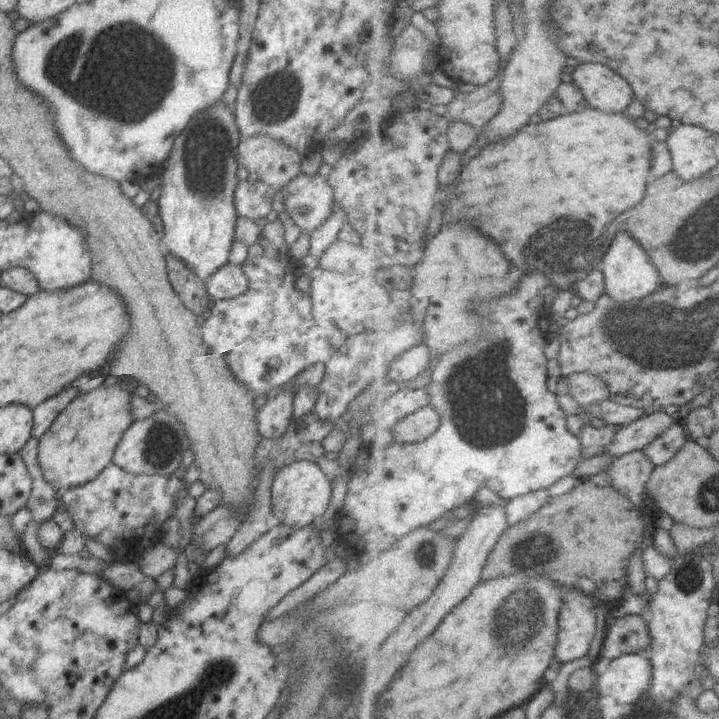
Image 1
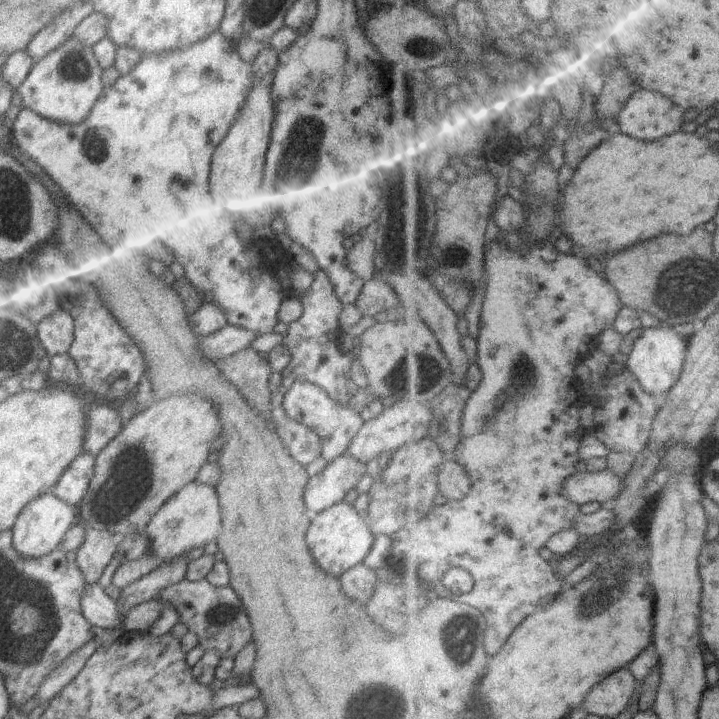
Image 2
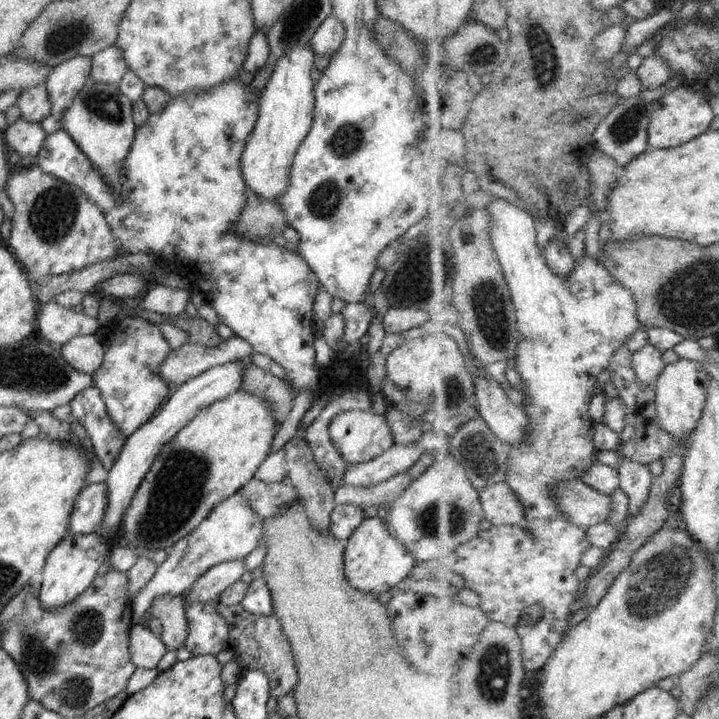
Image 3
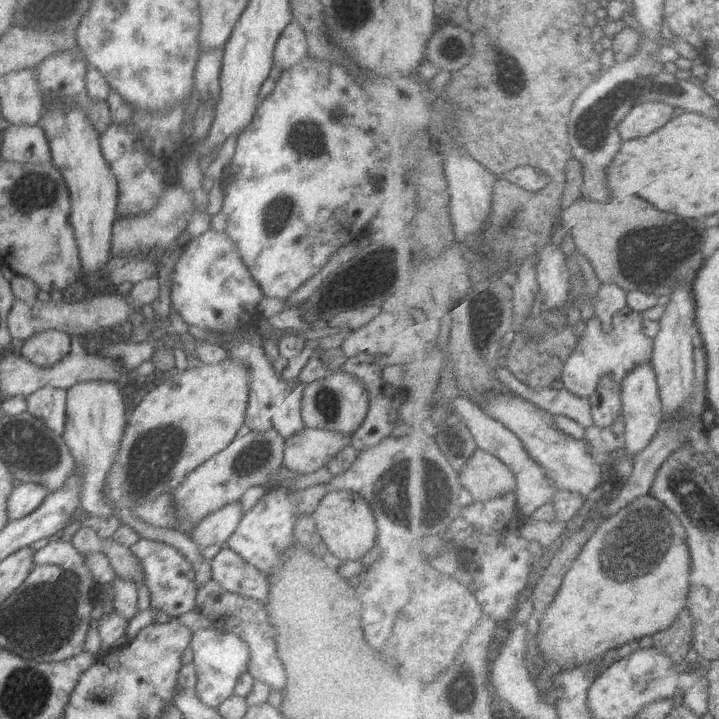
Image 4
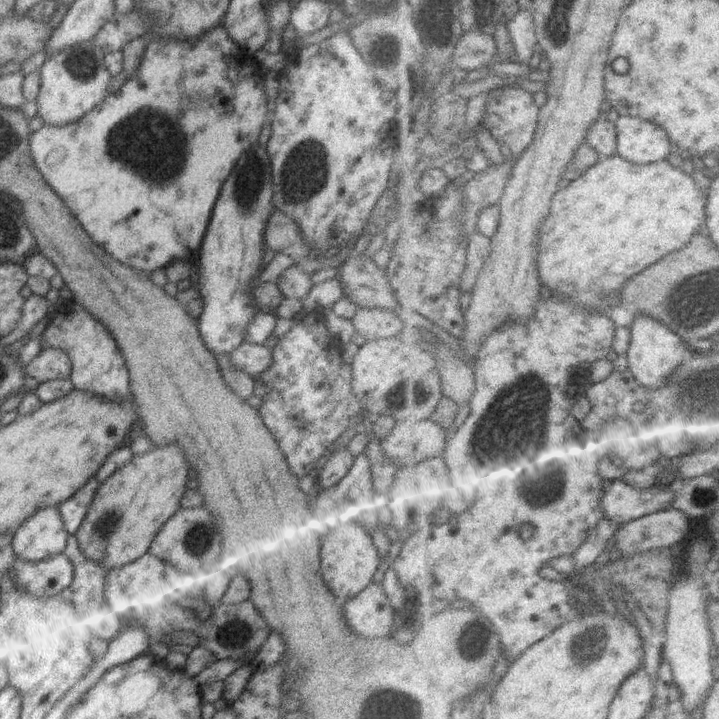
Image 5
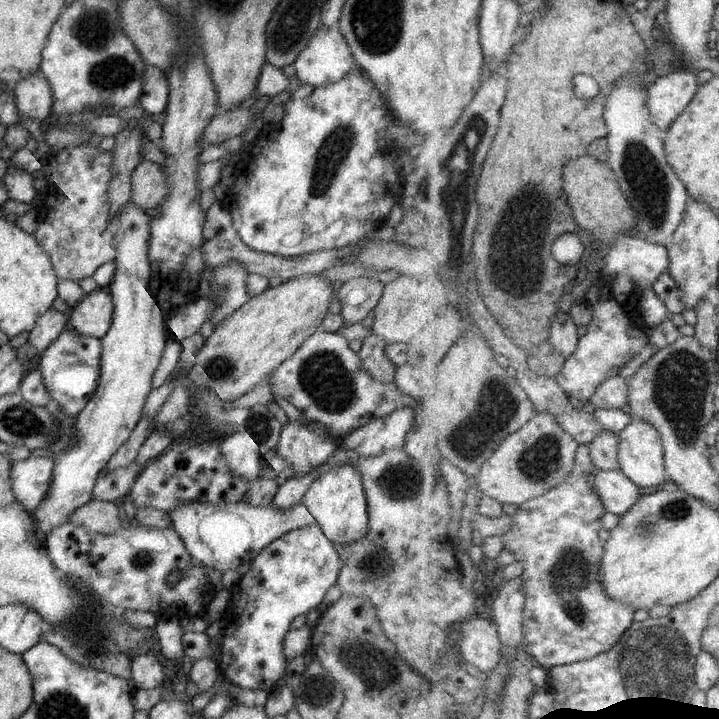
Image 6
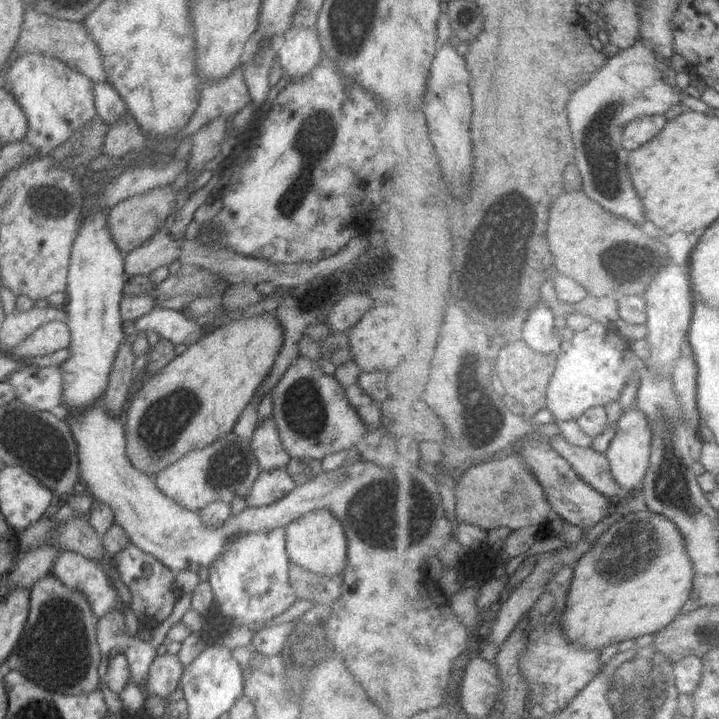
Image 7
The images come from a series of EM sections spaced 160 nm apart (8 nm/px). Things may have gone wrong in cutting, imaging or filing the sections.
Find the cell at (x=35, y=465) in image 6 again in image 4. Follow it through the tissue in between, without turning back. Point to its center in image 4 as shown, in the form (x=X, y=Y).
(x=23, y=499)

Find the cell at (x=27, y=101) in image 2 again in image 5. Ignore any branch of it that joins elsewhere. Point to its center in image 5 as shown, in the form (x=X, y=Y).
(x=74, y=81)

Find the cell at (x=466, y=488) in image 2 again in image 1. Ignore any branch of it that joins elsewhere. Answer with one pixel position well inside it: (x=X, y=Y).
(x=418, y=427)

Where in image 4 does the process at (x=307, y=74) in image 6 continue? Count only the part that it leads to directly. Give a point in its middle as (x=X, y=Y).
(x=291, y=46)

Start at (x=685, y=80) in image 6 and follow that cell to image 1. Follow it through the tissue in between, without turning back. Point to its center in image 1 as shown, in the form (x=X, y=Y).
(x=607, y=92)

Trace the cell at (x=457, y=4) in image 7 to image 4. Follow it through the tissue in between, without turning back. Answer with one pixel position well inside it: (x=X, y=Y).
(x=450, y=50)

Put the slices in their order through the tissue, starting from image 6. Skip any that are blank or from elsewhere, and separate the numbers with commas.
6, 7, 4, 3, 2, 5, 1

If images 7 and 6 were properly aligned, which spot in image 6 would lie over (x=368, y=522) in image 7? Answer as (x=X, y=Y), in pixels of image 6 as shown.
(x=393, y=488)

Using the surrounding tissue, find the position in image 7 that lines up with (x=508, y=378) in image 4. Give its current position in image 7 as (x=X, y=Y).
(x=500, y=397)

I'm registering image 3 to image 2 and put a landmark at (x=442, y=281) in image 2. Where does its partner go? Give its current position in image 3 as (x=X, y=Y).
(x=469, y=298)

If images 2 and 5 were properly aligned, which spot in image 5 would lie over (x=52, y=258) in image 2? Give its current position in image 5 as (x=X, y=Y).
(x=59, y=279)

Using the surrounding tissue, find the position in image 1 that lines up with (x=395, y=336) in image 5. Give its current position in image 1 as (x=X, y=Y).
(x=356, y=269)

